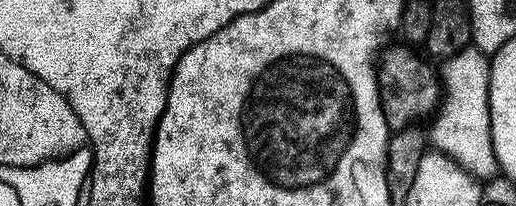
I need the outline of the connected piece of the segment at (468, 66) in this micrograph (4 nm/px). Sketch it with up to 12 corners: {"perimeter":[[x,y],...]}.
{"perimeter":[[486,56],[442,64],[430,136],[481,182],[500,172]]}

